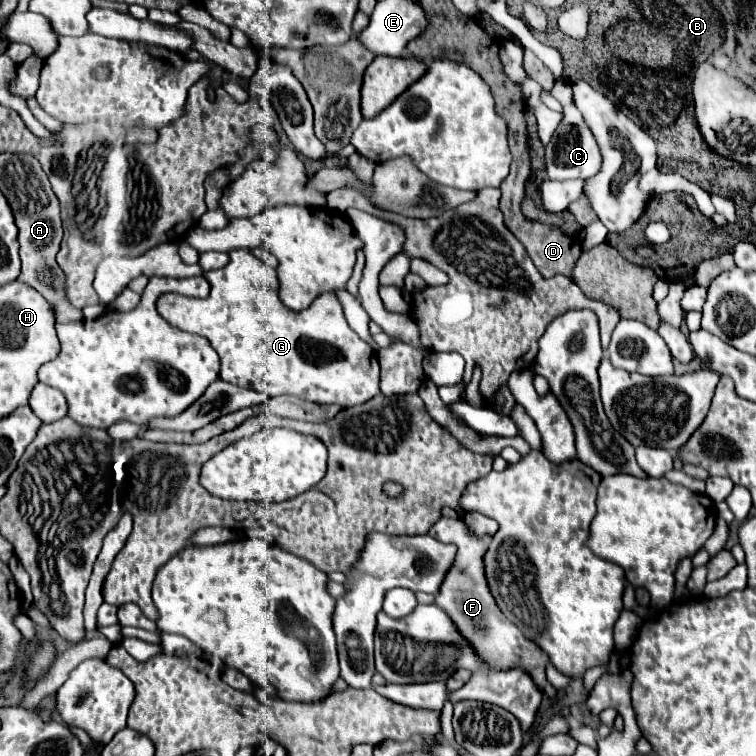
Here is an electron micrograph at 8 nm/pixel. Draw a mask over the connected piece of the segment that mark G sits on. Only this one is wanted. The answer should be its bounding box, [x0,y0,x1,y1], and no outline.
[157,249,379,407]

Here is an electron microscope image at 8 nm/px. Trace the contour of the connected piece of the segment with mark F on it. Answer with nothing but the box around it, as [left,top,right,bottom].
[429,517,557,699]

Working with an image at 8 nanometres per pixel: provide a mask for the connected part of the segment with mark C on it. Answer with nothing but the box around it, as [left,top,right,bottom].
[545,81,601,181]

